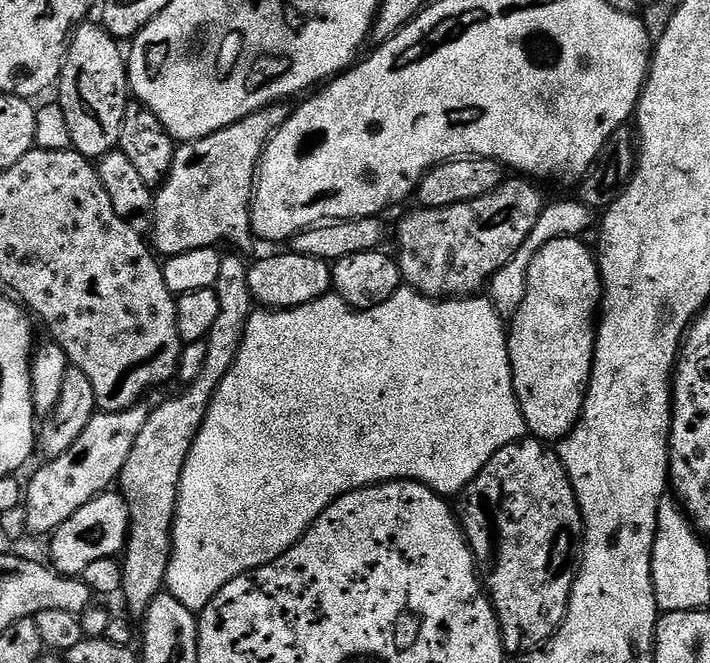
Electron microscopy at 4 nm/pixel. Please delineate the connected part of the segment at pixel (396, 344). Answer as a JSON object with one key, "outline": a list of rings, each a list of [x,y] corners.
{"outline":[[[401,286],[401,288],[399,288],[399,290],[386,302],[382,302],[373,308],[366,308],[363,310],[352,308],[338,295],[329,294],[322,298],[318,298],[314,302],[310,302],[306,306],[281,308],[279,310],[253,311],[250,322],[246,326],[246,338],[242,342],[242,350],[238,350],[238,358],[234,362],[234,366],[226,374],[226,378],[222,378],[218,390],[212,395],[210,410],[200,427],[200,433],[196,435],[194,446],[188,452],[186,466],[184,467],[182,478],[180,479],[180,499],[176,502],[176,522],[172,530],[172,557],[168,563],[166,591],[174,598],[178,598],[178,602],[182,602],[182,606],[186,606],[191,612],[197,614],[203,612],[204,607],[216,597],[218,590],[222,590],[222,586],[226,586],[226,582],[238,578],[244,572],[252,572],[256,568],[266,566],[270,562],[274,562],[278,559],[282,554],[286,554],[286,550],[290,550],[290,546],[294,546],[306,533],[308,533],[312,523],[314,523],[314,521],[316,521],[339,496],[345,496],[351,492],[356,492],[359,488],[367,488],[373,484],[391,484],[394,480],[413,480],[419,484],[425,484],[430,490],[434,490],[438,495],[445,498],[453,498],[452,496],[459,497],[464,489],[468,487],[468,484],[474,482],[474,478],[478,478],[478,474],[486,466],[486,462],[490,462],[490,458],[494,458],[494,454],[498,454],[498,450],[502,450],[514,442],[525,439],[525,437],[529,435],[528,423],[522,414],[520,403],[516,397],[516,391],[514,390],[512,359],[510,358],[510,350],[508,349],[508,333],[509,329],[506,327],[505,317],[501,316],[500,312],[492,305],[491,299],[481,298],[479,295],[475,295],[467,298],[453,298],[450,300],[431,300],[429,296],[423,296],[421,292],[415,292],[414,289],[407,286]]]}

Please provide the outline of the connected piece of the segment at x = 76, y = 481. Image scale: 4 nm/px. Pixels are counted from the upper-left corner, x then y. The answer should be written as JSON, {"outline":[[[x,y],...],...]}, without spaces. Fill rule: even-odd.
{"outline":[[[141,402],[121,412],[97,411],[68,450],[33,474],[32,481],[29,479],[26,484],[27,531],[32,536],[51,537],[62,522],[74,518],[82,506],[109,491],[119,481],[136,439],[148,421],[150,408],[146,405]]]}

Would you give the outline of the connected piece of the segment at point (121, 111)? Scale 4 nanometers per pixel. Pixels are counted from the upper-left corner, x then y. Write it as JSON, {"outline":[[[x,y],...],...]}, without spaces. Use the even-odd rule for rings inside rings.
{"outline":[[[85,22],[72,34],[72,42],[68,46],[68,59],[64,62],[64,68],[60,72],[58,89],[60,96],[58,102],[64,108],[66,120],[70,122],[72,134],[72,148],[80,152],[89,160],[96,162],[100,157],[117,151],[122,138],[122,126],[128,113],[130,103],[130,89],[128,86],[128,62],[126,52],[121,41],[111,36],[103,26],[103,23]]]}

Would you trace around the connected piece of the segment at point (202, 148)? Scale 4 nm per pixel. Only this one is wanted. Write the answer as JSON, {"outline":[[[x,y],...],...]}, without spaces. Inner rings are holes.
{"outline":[[[284,102],[271,104],[262,110],[258,110],[254,114],[250,114],[246,118],[242,118],[238,122],[234,122],[234,126],[226,126],[226,130],[218,130],[206,138],[202,138],[201,140],[190,140],[181,143],[179,147],[177,147],[176,157],[172,163],[172,169],[170,170],[168,179],[165,180],[163,184],[159,185],[158,191],[154,196],[154,217],[156,216],[156,222],[152,228],[150,240],[154,245],[155,251],[159,253],[161,257],[171,258],[174,256],[184,256],[188,252],[202,250],[203,248],[215,249],[217,247],[216,244],[222,243],[223,240],[244,240],[247,236],[250,236],[250,233],[252,232],[252,202],[254,199],[254,189],[258,179],[258,173],[260,171],[260,160],[263,158],[264,150],[268,147],[274,133],[288,120],[290,115],[290,108],[287,108],[288,106],[289,105]]]}

